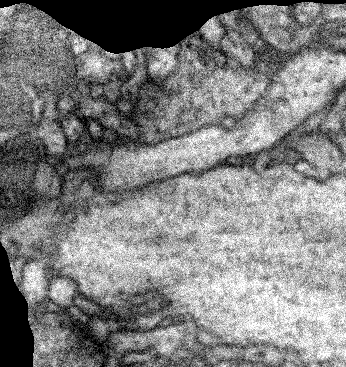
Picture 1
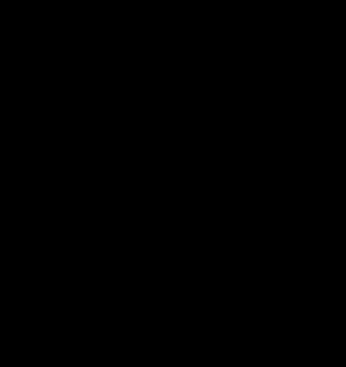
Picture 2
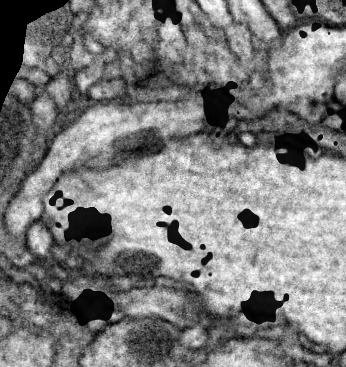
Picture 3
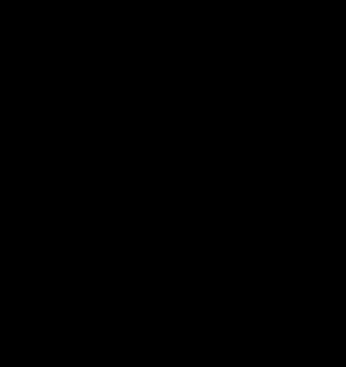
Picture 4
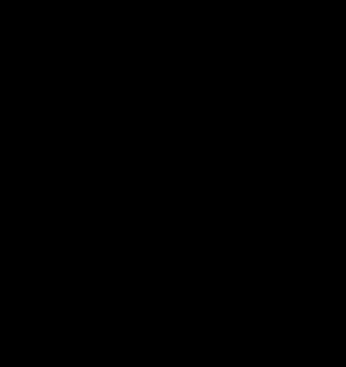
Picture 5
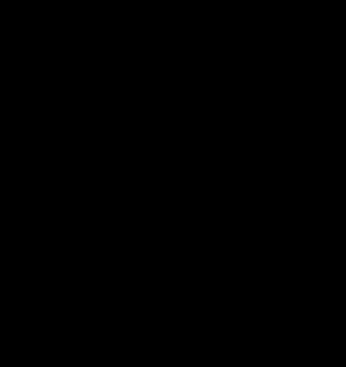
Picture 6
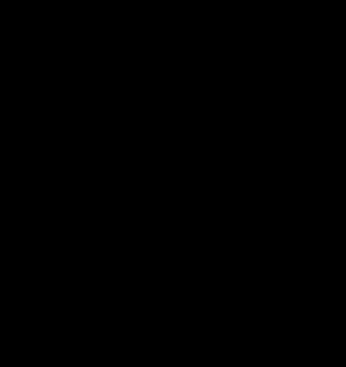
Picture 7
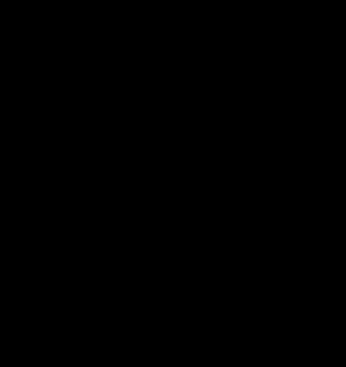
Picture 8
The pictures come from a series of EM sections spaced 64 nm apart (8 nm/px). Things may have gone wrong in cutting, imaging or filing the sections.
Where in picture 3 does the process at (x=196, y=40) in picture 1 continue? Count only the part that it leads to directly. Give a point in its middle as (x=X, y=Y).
(x=204, y=61)

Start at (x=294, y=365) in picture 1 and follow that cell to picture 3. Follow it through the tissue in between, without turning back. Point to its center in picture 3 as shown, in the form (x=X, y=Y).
(x=287, y=346)

